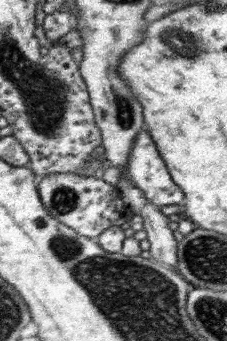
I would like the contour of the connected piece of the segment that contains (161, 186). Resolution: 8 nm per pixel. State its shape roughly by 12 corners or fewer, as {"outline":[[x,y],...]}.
{"outline":[[137,138],[130,179],[159,206],[184,203],[157,143]]}

